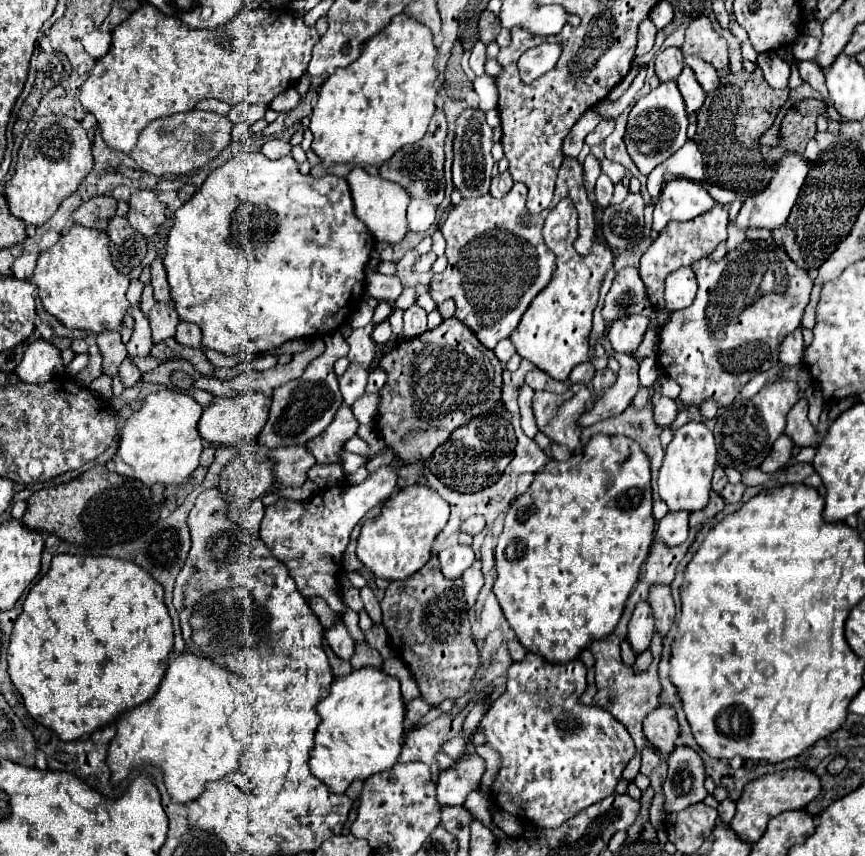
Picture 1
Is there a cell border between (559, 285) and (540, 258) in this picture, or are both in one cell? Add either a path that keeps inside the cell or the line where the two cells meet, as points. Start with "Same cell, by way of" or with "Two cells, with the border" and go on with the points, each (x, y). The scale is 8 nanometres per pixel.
Two cells, with the border (520, 323), (520, 320), (531, 306), (532, 300), (542, 290), (546, 289), (556, 271), (555, 254), (548, 248), (543, 237), (543, 227), (548, 211)

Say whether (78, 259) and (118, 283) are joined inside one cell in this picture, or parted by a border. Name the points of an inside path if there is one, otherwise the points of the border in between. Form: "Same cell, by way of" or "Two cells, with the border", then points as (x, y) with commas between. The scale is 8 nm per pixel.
Same cell, by way of (102, 288)

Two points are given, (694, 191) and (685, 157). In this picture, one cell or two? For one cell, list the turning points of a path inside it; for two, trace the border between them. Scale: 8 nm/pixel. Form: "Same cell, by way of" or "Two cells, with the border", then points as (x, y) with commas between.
Two cells, with the border (654, 200), (658, 199), (661, 189), (670, 180), (674, 180), (674, 178), (687, 178), (694, 182), (703, 182)

